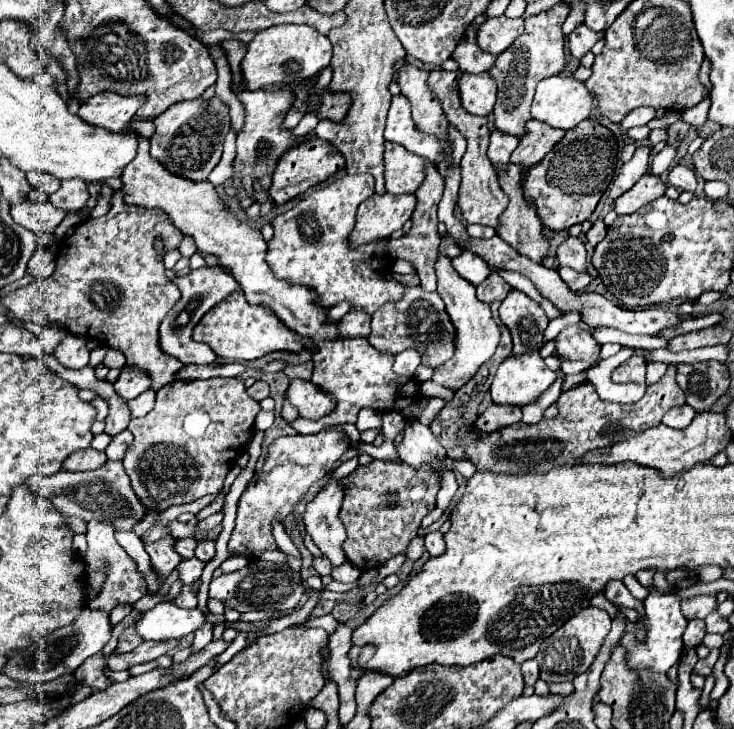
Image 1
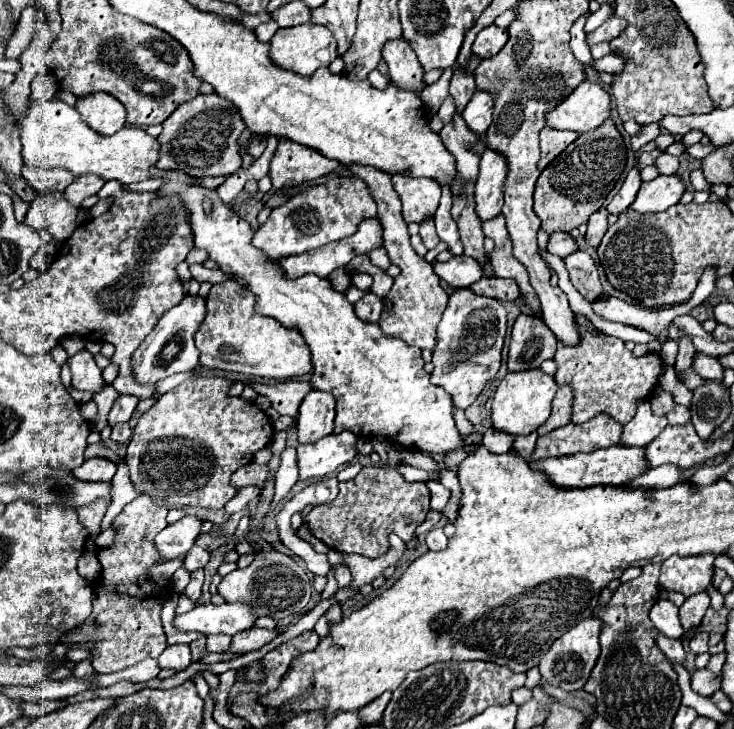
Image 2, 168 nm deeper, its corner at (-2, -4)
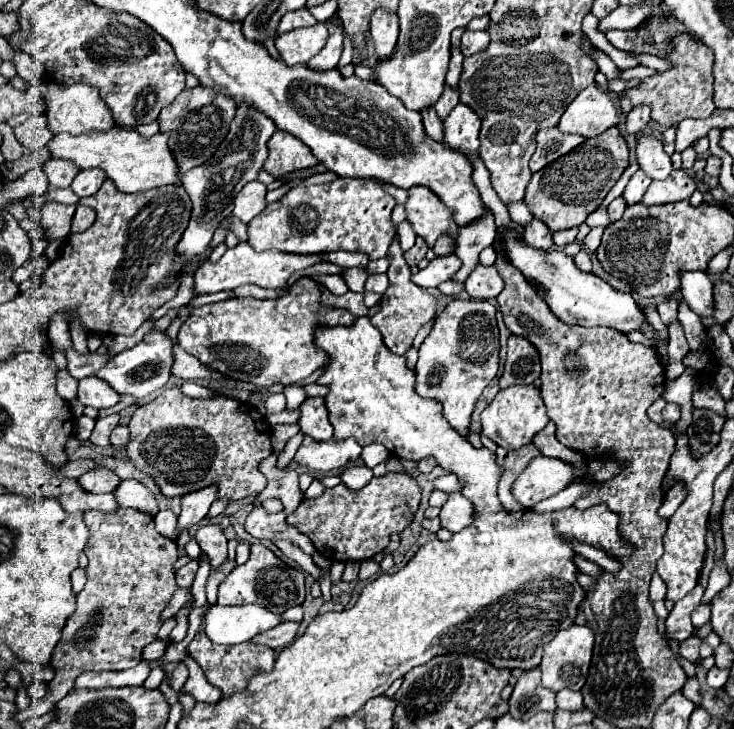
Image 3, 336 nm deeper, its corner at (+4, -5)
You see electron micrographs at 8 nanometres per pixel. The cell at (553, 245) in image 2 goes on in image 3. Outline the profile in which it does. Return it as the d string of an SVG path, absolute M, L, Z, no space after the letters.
M536 218L532 220L528 228L524 228L524 242L538 250L550 250L554 246L552 232L544 226L542 220L536 220Z

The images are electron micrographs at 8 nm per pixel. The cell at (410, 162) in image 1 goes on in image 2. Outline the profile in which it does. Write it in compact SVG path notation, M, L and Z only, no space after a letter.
M392 177L392 185L400 195L404 205L404 221L406 223L422 223L432 219L438 205L442 189L434 181L420 181L414 177Z

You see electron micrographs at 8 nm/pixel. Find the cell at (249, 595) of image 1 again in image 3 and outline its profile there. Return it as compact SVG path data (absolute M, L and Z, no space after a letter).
M252 544L250 546L250 558L246 564L236 566L226 580L218 586L218 604L222 606L234 606L234 604L260 604L268 610L274 610L274 614L282 614L292 606L300 606L304 602L304 572L290 568L284 564L270 548L264 544Z

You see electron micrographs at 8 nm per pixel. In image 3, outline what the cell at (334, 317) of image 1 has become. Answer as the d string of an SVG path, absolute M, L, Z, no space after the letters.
M370 274L366 280L364 290L366 292L384 292L388 288L388 276L386 274Z

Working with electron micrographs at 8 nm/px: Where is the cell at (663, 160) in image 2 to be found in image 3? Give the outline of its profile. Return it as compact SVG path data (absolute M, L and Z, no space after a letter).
M644 134L644 136L638 140L636 156L638 156L640 168L642 168L652 180L664 180L664 178L672 172L672 160L670 160L670 156L664 152L662 142L660 142L656 136Z

